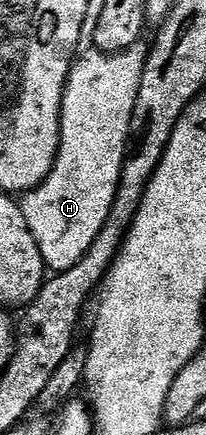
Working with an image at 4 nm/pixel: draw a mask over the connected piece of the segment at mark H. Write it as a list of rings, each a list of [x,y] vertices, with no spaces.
[[[141,41],[123,52],[113,54],[90,48],[74,60],[69,70],[61,104],[60,147],[56,161],[43,183],[24,194],[20,202],[28,230],[35,236],[36,245],[50,272],[70,270],[90,249],[110,214],[111,204],[118,191],[131,115],[134,113],[147,57],[148,46]]]

